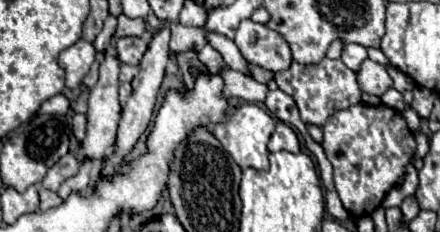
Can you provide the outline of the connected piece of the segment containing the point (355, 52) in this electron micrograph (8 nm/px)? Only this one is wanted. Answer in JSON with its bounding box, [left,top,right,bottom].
[342,44,368,72]

